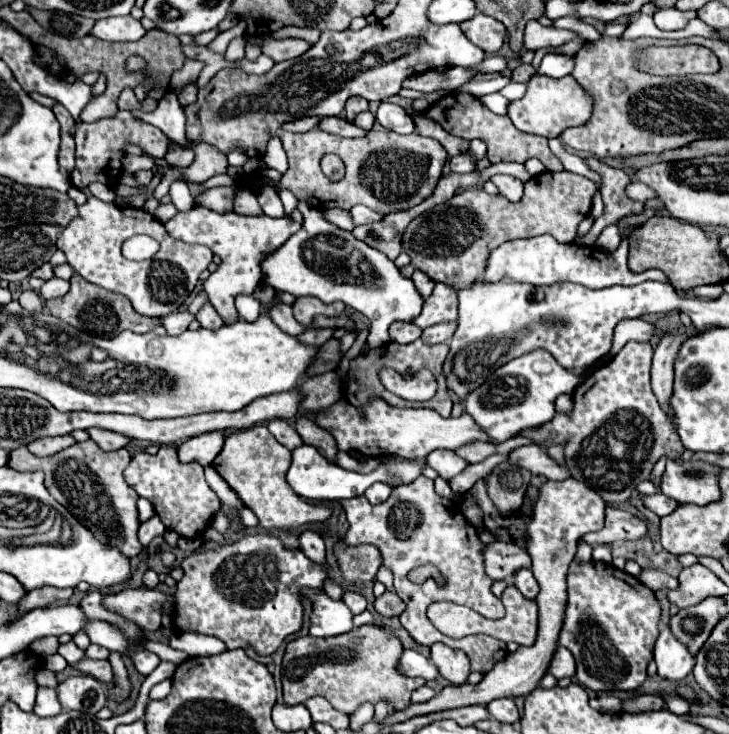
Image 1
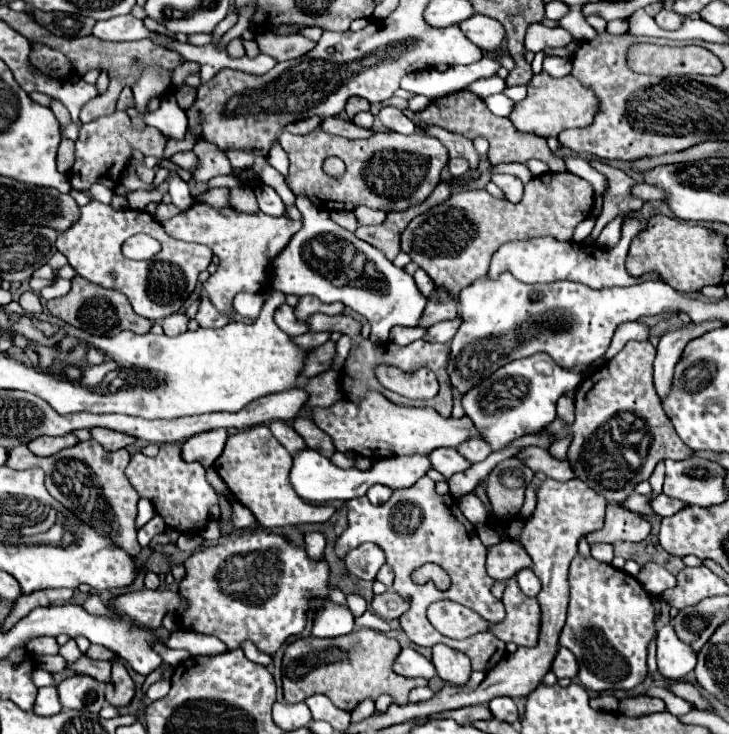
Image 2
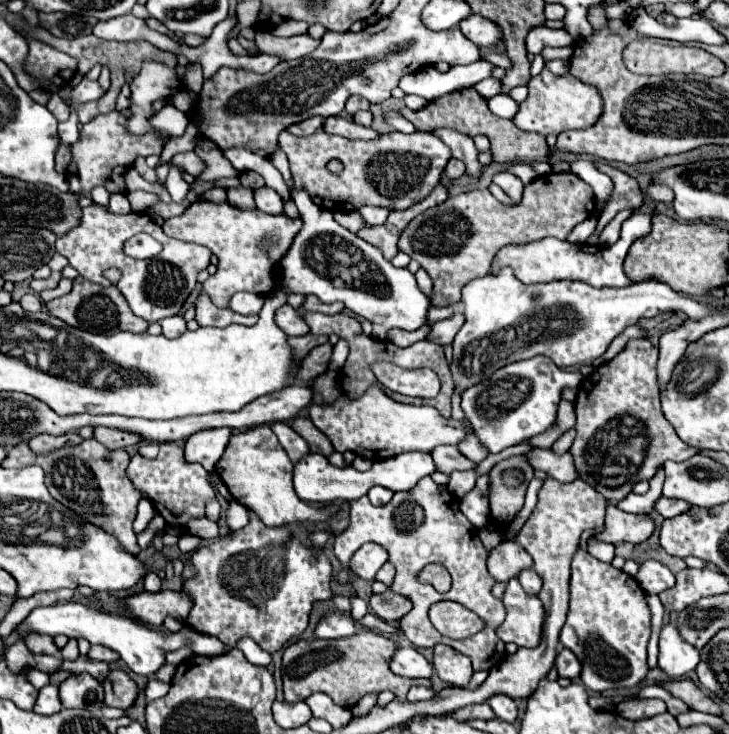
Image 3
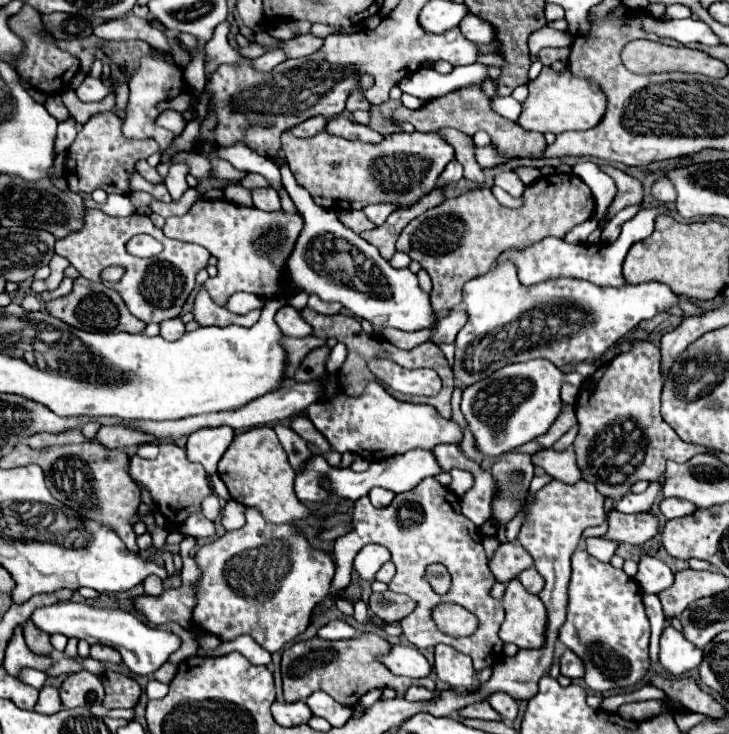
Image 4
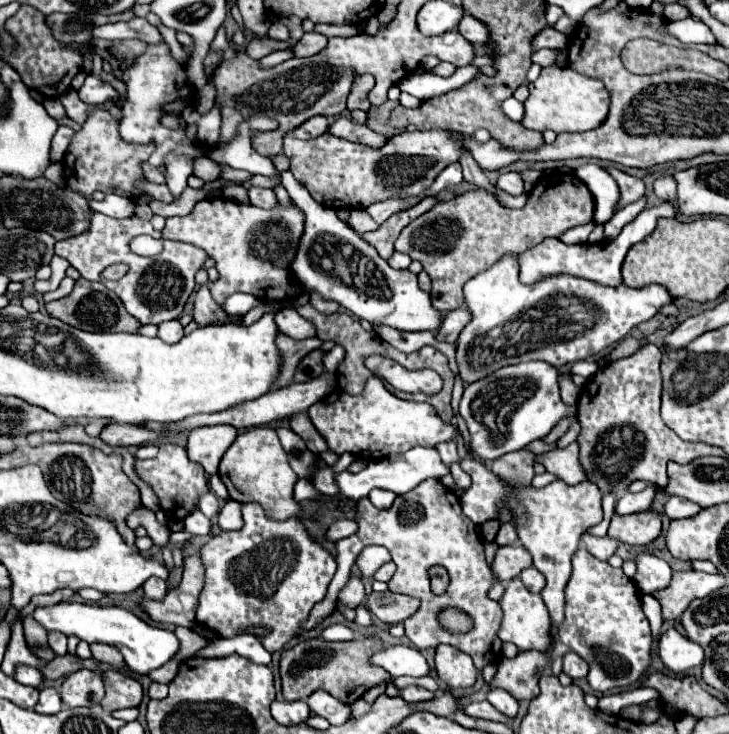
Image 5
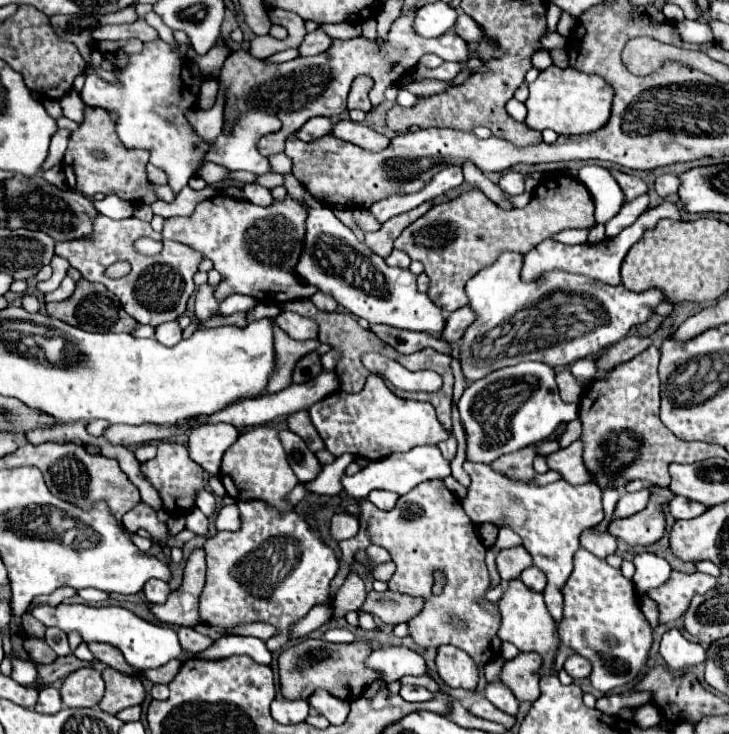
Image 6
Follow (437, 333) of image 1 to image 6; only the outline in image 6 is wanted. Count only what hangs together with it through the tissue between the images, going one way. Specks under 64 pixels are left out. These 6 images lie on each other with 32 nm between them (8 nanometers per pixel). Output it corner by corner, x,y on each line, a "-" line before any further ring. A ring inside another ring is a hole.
464,306
464,308
458,308
454,310
448,318
446,318
446,324
444,324
444,330
440,334
442,340
446,342
456,342
462,338
466,326
470,326
470,322
474,320
474,312
470,310
470,306
-
456,332
458,332
458,338
456,338

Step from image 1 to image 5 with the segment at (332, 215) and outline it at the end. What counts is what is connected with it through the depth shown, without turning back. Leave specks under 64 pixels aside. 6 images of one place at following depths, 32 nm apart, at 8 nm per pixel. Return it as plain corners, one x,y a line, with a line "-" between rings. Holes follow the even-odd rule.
350,210
350,216
348,216
346,224
350,224
352,230
358,232
358,234
364,234
368,230
376,230
378,228
378,224
374,224
374,220
368,218
368,214
364,210

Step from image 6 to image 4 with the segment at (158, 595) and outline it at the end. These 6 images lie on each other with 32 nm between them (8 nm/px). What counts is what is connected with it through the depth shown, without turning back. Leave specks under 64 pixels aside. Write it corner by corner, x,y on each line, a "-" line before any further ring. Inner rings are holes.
148,576
146,580
144,580
144,592
146,594
150,594
150,596
158,596
158,594
162,594
162,590
164,590
164,584
162,584
162,580
158,578
158,576

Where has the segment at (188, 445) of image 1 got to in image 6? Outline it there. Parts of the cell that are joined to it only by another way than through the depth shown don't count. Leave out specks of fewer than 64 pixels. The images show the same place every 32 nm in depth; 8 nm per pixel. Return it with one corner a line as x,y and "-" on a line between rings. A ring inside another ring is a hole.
210,424
210,426
194,426
190,430
188,452
194,462
198,462
208,474
218,474
224,452
230,444
236,442
238,430
230,424

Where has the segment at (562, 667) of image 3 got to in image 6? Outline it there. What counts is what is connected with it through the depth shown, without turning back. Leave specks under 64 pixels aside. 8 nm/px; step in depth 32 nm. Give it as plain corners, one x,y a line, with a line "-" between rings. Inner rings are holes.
570,654
564,662
564,670
572,676
573,679
582,679
590,675
592,666
588,660
578,658
578,654

